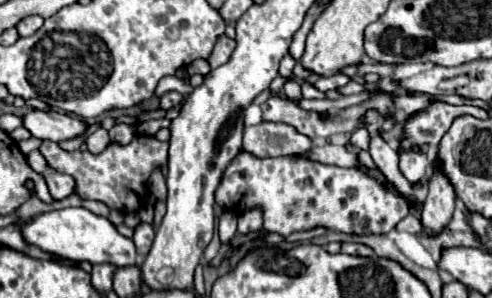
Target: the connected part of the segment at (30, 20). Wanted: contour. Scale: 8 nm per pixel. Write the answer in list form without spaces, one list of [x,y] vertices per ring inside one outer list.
[[[28,16],[28,18],[24,18],[24,20],[20,20],[16,24],[16,30],[18,30],[20,36],[32,36],[42,24],[44,24],[44,18],[40,18],[40,16]]]

